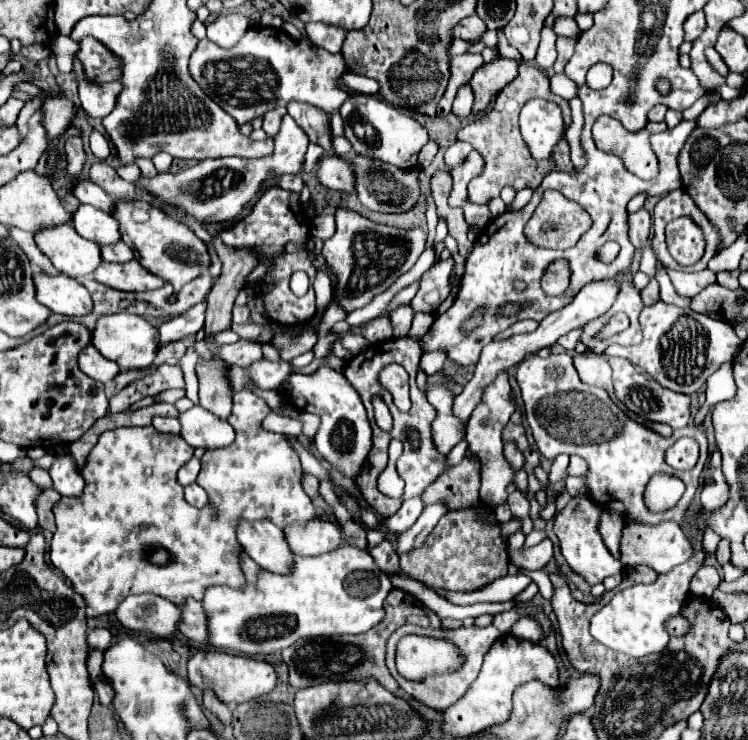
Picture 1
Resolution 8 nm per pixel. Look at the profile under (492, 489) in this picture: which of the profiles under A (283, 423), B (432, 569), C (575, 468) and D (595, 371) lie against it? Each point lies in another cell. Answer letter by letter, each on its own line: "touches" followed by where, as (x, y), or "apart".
A: apart
B: touches (486, 500)
C: apart
D: apart

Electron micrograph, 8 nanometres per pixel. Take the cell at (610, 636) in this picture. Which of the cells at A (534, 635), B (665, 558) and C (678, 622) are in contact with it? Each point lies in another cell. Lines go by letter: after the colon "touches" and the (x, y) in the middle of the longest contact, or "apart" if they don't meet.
A: apart
B: touches (676, 565)
C: touches (668, 621)

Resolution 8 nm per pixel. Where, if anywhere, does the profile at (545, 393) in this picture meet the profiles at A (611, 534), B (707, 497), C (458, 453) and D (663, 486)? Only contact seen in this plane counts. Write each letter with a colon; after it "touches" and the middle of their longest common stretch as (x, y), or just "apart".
A: touches (616, 512)
B: touches (704, 465)
C: apart
D: touches (646, 487)

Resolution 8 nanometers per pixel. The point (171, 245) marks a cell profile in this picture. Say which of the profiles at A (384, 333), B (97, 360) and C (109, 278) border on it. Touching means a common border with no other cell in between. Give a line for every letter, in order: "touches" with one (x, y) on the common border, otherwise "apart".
A: apart
B: apart
C: touches (149, 270)

